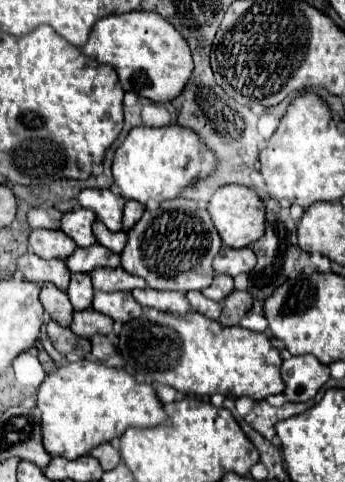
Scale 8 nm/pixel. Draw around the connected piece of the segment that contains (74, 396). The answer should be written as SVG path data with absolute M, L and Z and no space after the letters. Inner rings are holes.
M87 358L59 366L55 372L49 372L37 390L37 408L41 410L41 436L45 450L51 452L51 456L63 456L67 460L89 454L95 446L119 438L127 428L149 428L167 422L163 406L149 384L139 384L123 368L109 368L101 362L93 362Z

